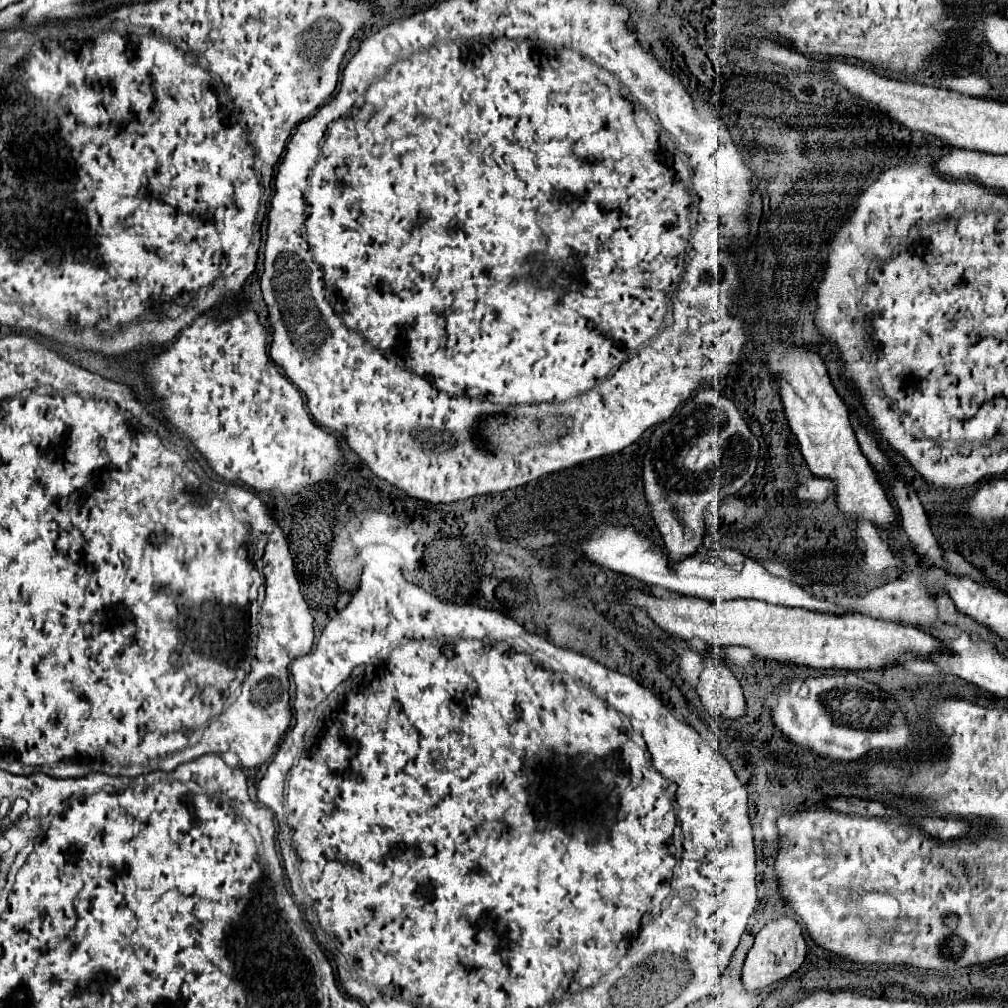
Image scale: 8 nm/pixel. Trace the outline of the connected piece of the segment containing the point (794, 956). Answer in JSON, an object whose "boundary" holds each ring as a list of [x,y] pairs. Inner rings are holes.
{"boundary":[[[779,918],[775,922],[769,922],[757,936],[755,942],[745,958],[745,966],[743,966],[743,984],[747,990],[757,990],[757,988],[765,988],[789,974],[793,974],[801,962],[805,960],[807,954],[807,946],[801,934],[801,926],[797,922],[793,922],[791,918]]]}

